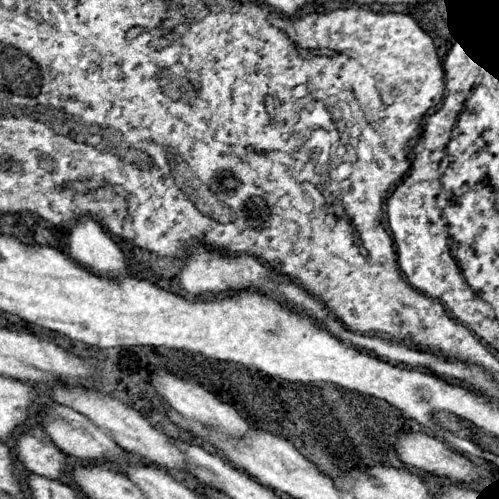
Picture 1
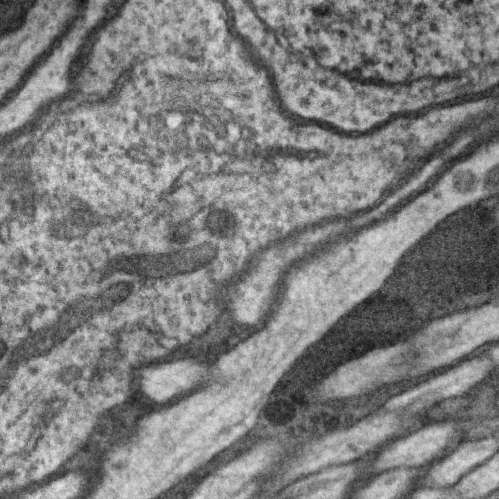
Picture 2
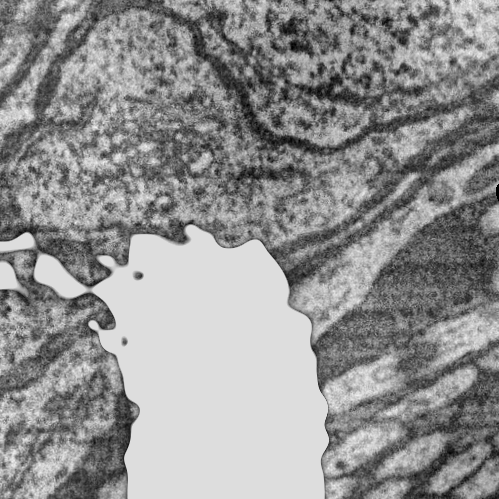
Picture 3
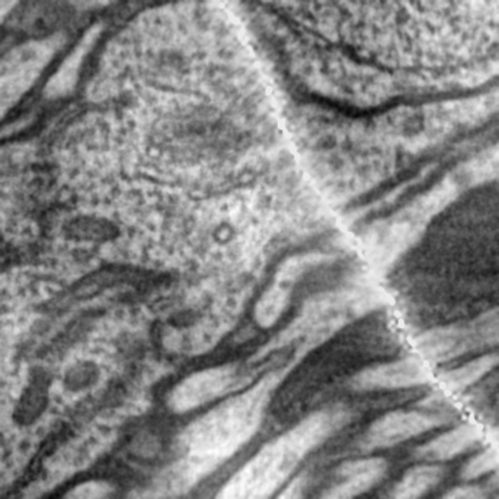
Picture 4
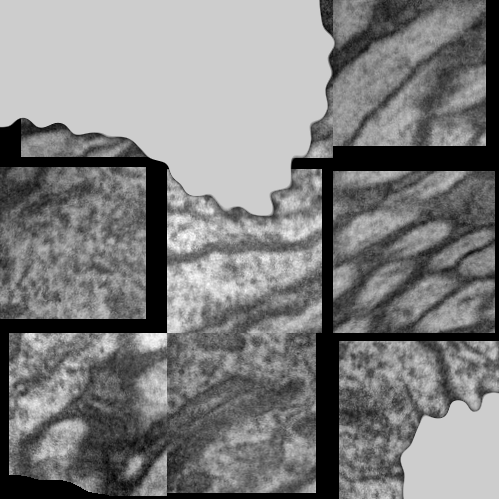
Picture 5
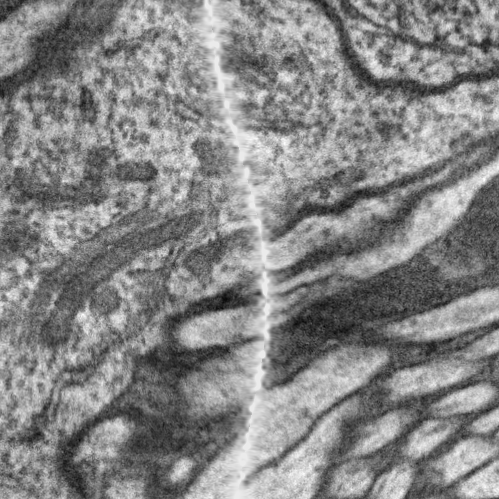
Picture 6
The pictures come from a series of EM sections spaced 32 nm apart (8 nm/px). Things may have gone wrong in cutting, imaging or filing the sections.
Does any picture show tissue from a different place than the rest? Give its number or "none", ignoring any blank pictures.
none

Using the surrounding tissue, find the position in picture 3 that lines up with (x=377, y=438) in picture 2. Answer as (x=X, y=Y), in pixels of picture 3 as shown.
(x=364, y=453)

